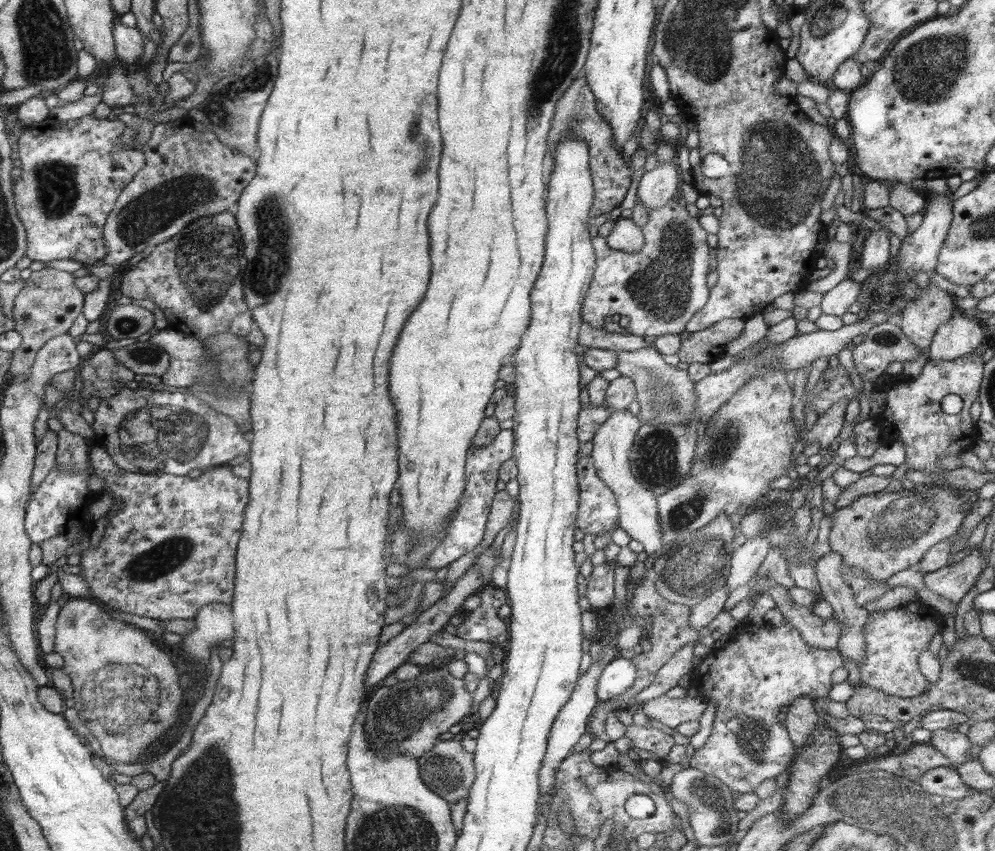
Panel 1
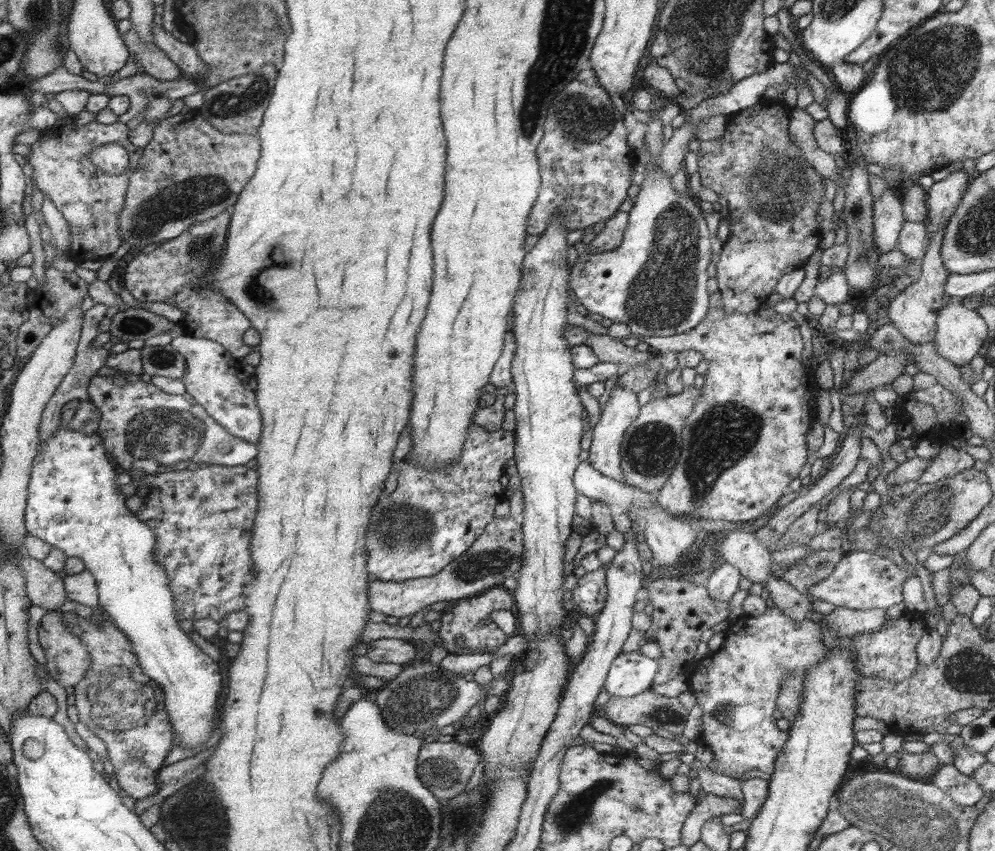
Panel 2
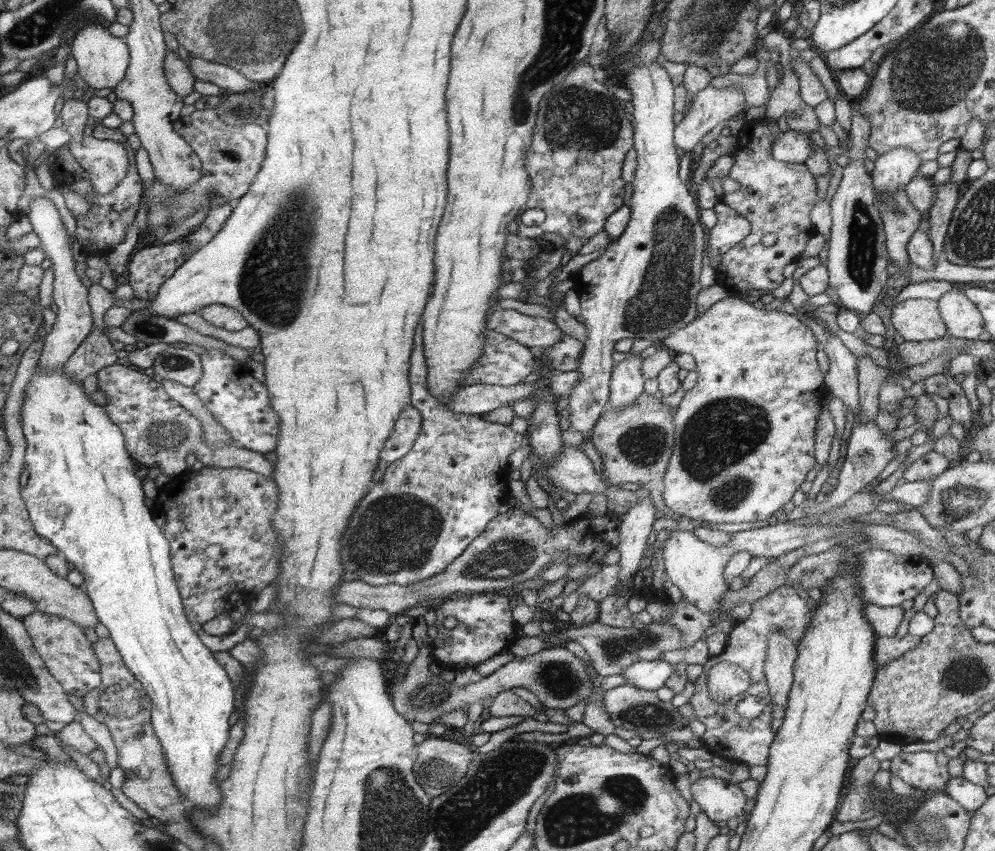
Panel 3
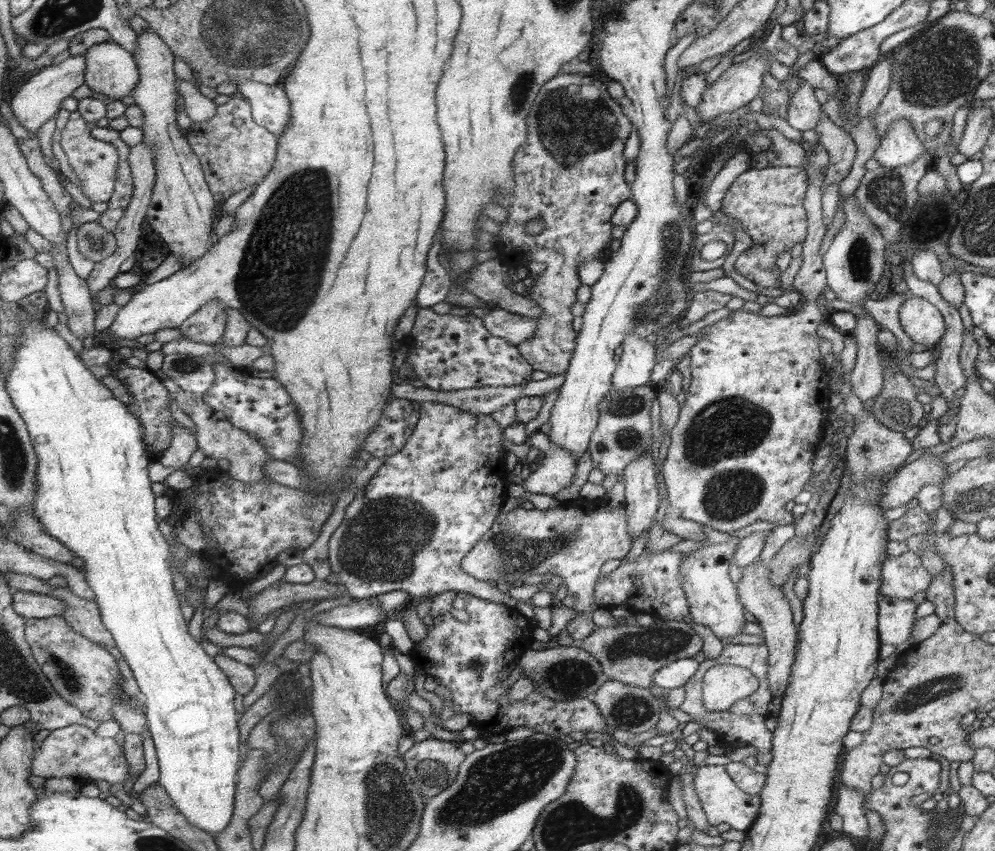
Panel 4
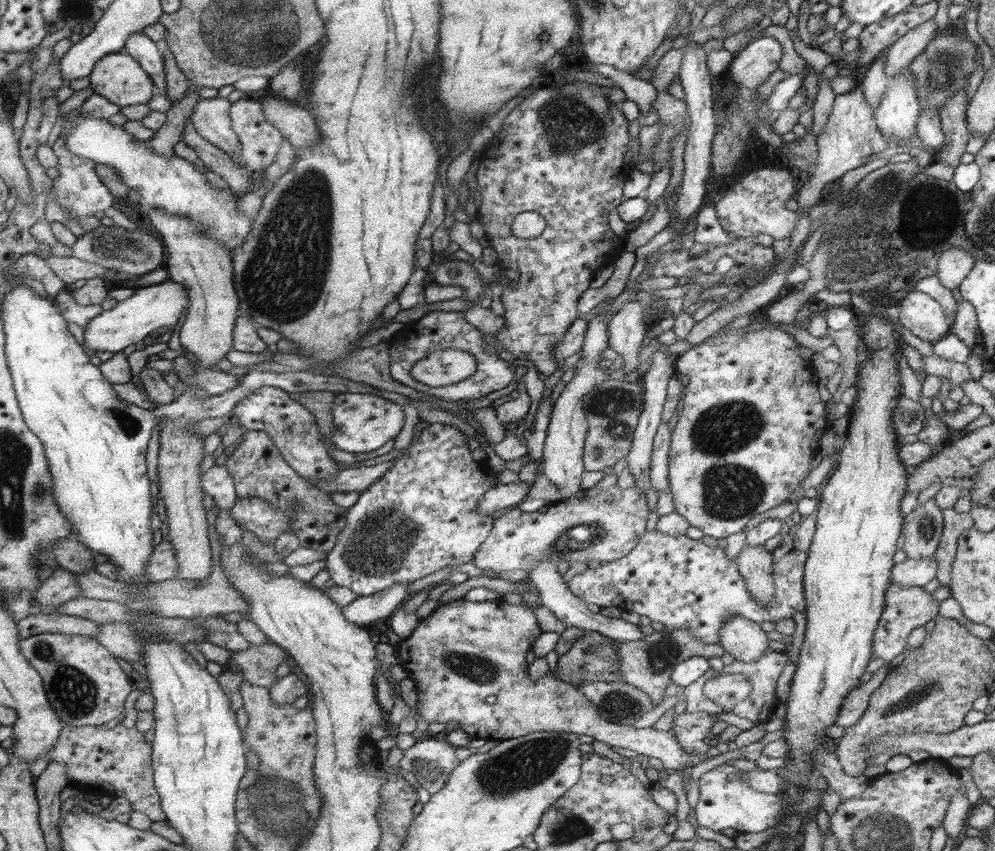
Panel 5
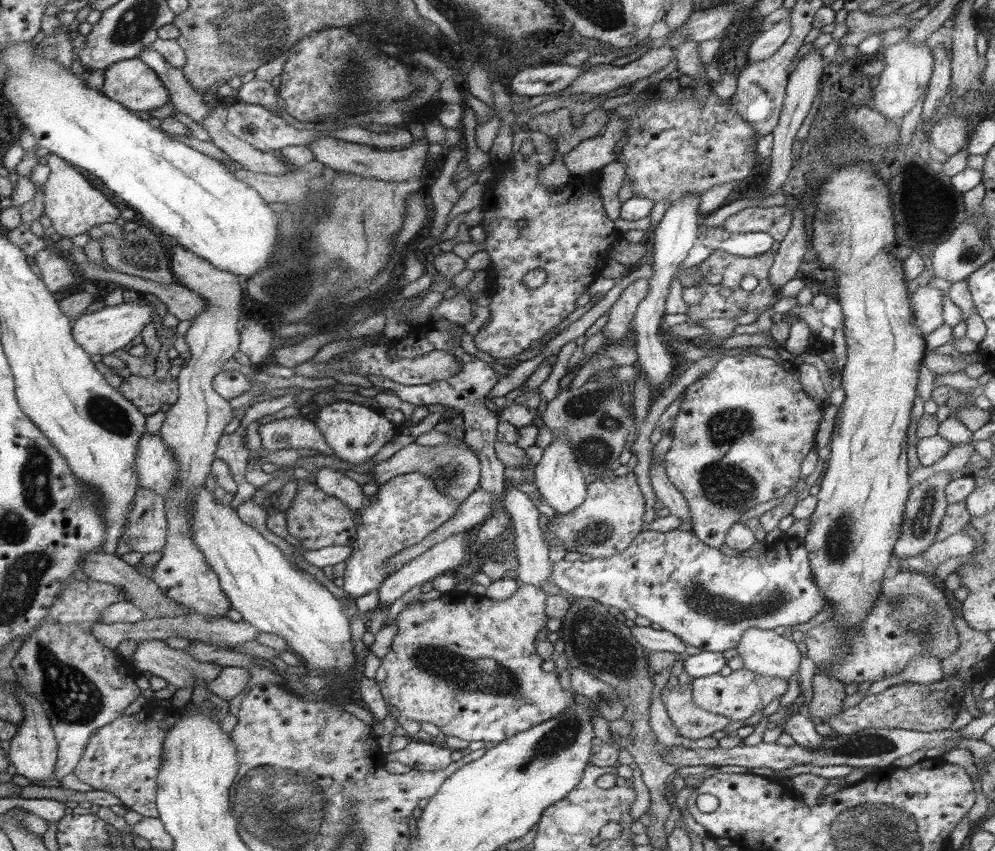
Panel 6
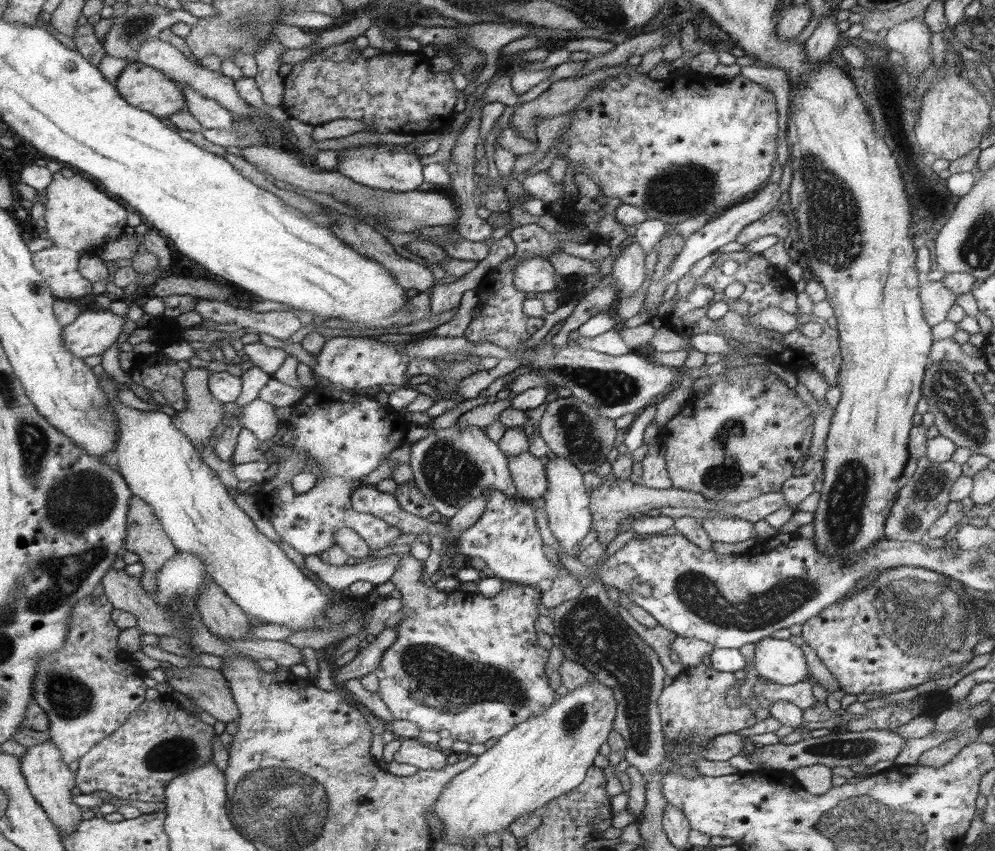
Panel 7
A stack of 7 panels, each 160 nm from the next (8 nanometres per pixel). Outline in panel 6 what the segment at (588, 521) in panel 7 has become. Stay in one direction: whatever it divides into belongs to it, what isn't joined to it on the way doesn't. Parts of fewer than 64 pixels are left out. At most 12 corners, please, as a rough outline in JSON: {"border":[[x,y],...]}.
{"border":[[568,437],[553,438],[534,467],[556,513],[586,501],[586,482]]}

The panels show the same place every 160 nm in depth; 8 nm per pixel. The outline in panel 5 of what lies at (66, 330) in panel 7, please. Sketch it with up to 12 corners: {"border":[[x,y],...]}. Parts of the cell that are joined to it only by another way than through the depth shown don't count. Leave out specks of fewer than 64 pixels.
{"border":[[168,281],[136,288],[84,328],[84,346],[118,353],[173,331],[189,301]]}

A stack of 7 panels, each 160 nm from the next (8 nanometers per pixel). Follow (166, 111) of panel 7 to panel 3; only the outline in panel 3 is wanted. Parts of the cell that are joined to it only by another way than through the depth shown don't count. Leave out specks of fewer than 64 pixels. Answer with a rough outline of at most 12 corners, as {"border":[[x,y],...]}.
{"border":[[102,24],[72,40],[77,75],[94,89],[126,77],[130,48]]}

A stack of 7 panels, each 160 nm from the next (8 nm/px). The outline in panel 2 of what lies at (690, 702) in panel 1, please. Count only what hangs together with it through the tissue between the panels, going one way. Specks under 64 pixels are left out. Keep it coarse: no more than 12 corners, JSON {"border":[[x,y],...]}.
{"border":[[650,690],[610,697],[601,714],[623,729],[680,735],[689,711]]}

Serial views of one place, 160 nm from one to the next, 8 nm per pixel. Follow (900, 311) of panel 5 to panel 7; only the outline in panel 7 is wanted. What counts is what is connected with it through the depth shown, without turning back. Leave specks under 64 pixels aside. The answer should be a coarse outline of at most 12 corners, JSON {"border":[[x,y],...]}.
{"border":[[939,282],[919,285],[925,321],[947,319],[957,297]]}

